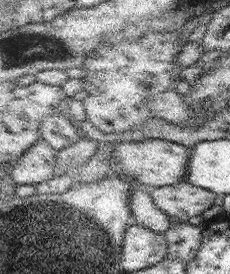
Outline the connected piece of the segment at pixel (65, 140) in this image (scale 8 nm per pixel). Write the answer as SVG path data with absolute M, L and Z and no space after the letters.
M55 113L43 119L41 138L49 141L55 150L65 149L79 141L80 136L67 114Z

